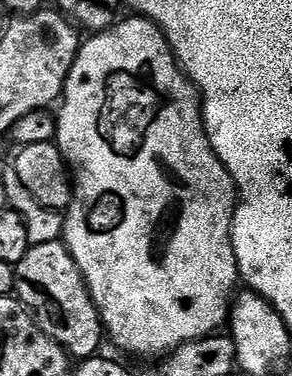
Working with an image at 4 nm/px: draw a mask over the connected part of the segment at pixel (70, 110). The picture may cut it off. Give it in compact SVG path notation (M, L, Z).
M128 16L117 21L109 30L102 30L91 35L92 38L81 45L76 53L74 64L68 73L64 85L60 112L56 118L56 135L54 142L60 147L64 161L74 175L72 202L64 214L64 233L62 241L67 246L70 256L78 264L82 276L88 285L90 296L98 308L100 318L110 342L128 354L137 354L140 358L163 359L182 344L217 333L227 323L238 283L241 281L238 260L234 256L232 243L232 217L236 211L236 185L230 172L222 164L220 157L208 139L204 127L204 111L195 84L180 69L180 63L172 54L170 44L159 26L148 18Z

